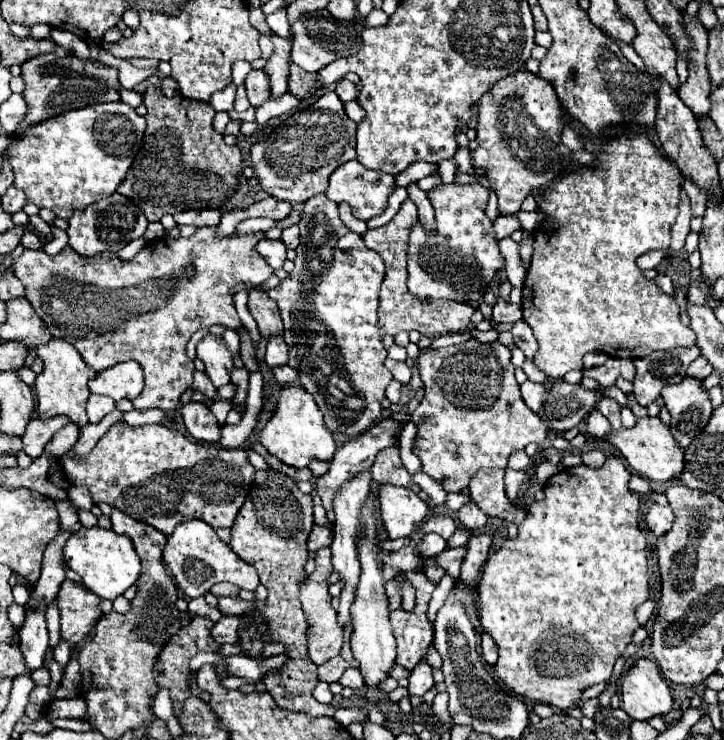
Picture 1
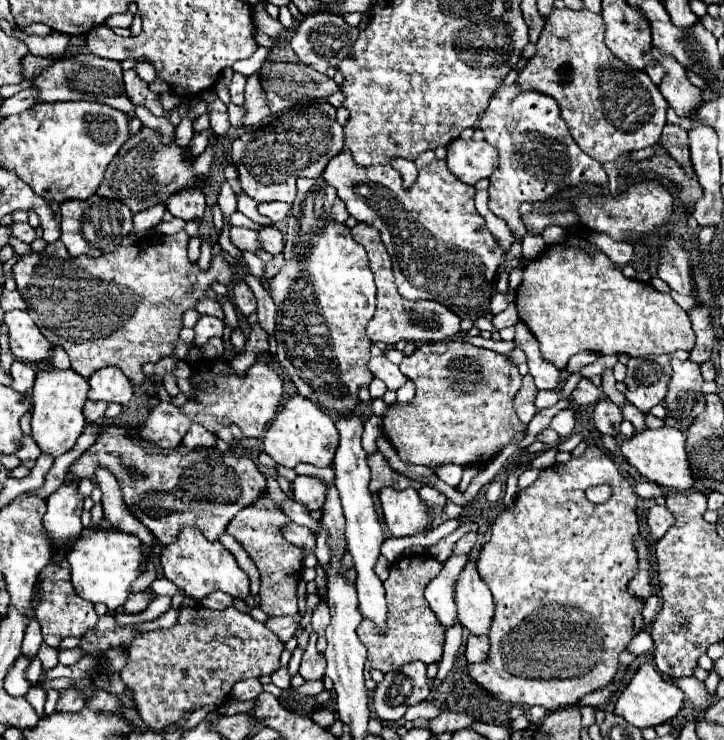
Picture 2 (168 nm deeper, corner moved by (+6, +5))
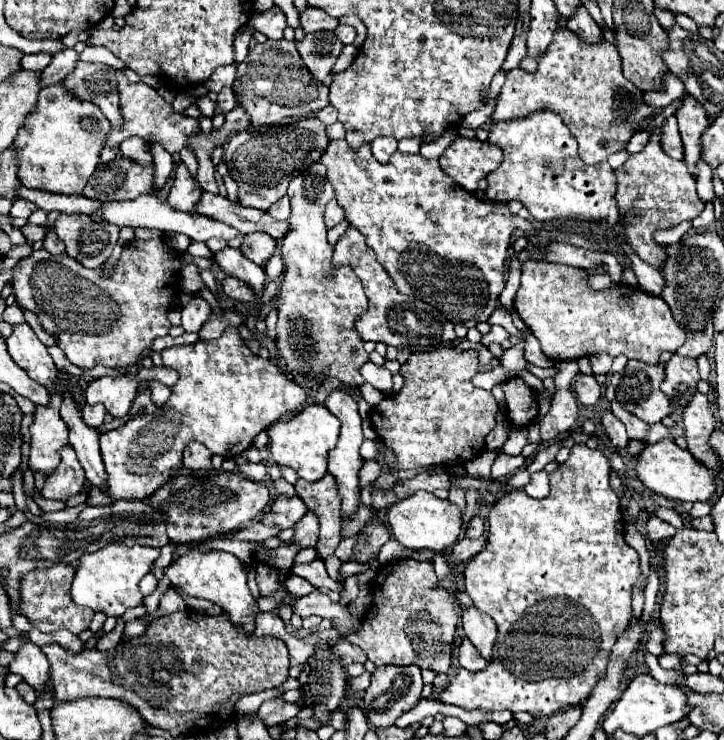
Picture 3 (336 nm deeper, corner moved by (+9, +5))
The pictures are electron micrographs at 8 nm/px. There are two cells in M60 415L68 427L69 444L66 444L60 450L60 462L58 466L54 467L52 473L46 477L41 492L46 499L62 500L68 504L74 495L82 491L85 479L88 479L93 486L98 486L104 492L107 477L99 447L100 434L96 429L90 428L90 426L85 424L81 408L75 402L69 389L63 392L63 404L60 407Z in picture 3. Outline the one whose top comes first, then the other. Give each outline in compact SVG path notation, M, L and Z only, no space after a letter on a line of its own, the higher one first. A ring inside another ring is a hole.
M69 389L63 392L60 415L68 427L69 444L76 451L78 461L84 468L85 479L104 492L107 477L99 447L100 434L85 424L81 408Z
M70 444L60 450L60 457L58 466L46 477L41 492L46 499L62 500L68 504L74 495L82 491L85 471Z

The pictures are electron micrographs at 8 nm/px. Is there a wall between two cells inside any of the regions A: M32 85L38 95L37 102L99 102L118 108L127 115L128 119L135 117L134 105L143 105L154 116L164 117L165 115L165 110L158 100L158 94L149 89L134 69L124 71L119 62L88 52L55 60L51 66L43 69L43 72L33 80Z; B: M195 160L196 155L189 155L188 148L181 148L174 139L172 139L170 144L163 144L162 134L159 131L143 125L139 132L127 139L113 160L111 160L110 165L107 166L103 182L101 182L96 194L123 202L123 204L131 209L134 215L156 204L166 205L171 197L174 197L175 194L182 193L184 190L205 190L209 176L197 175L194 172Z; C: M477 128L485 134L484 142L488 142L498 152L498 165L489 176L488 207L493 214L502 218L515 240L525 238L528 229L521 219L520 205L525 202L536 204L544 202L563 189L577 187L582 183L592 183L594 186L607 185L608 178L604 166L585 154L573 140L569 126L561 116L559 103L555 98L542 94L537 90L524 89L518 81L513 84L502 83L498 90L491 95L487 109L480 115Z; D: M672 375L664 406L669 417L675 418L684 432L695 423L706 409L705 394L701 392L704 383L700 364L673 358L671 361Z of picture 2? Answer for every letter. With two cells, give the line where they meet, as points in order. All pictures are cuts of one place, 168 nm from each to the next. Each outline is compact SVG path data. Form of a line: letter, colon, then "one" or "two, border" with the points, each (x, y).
A: two, border (124, 71), (123, 84), (125, 93), (134, 104)
B: one
C: one
D: one

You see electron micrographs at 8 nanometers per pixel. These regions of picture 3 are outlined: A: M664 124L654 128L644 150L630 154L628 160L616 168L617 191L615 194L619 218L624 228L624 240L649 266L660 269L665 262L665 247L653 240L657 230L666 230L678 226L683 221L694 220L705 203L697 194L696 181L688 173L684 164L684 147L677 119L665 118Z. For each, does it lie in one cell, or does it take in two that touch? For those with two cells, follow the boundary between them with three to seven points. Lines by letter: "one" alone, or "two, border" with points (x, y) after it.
A: two, border (661, 126), (659, 139), (661, 148), (670, 157), (682, 160)

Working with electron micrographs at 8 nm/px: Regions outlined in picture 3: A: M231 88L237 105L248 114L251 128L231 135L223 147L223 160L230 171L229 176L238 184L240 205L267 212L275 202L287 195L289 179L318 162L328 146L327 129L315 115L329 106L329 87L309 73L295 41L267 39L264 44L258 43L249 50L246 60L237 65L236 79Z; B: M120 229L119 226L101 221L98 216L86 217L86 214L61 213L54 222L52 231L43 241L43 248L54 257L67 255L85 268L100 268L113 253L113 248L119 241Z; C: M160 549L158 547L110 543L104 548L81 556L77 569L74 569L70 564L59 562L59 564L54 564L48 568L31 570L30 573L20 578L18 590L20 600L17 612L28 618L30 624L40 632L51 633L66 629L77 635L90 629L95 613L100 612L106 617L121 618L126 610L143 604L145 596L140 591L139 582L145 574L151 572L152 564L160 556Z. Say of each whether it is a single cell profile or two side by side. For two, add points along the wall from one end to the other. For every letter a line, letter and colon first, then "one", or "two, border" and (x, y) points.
A: two, border (314, 117), (301, 117), (286, 125), (260, 128), (251, 127)
B: two, border (52, 229), (63, 243), (66, 254)
C: two, border (76, 569), (70, 587), (70, 597), (76, 603), (86, 605), (94, 613)

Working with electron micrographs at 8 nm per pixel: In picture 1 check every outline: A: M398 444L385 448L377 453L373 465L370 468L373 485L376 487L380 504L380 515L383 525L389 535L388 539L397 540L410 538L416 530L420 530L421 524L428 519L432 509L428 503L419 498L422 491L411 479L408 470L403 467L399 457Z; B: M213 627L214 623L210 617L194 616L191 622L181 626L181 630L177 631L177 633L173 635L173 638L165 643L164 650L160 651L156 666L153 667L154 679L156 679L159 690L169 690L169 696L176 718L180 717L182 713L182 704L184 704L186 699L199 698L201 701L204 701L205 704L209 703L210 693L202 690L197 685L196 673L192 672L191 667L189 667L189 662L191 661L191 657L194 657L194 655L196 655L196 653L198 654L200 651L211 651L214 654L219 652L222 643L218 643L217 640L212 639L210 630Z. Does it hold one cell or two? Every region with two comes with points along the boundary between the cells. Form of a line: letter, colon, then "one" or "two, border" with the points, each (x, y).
A: two, border (376, 487), (385, 483), (395, 484), (410, 488), (417, 494)
B: one

